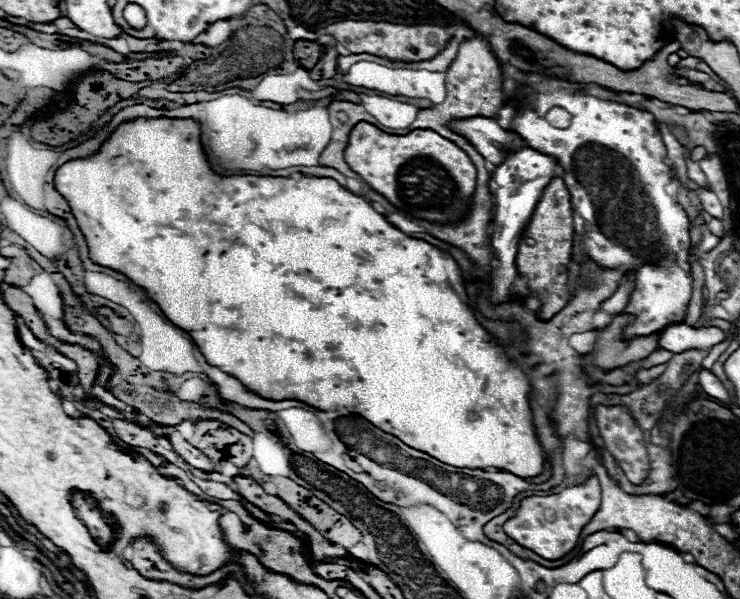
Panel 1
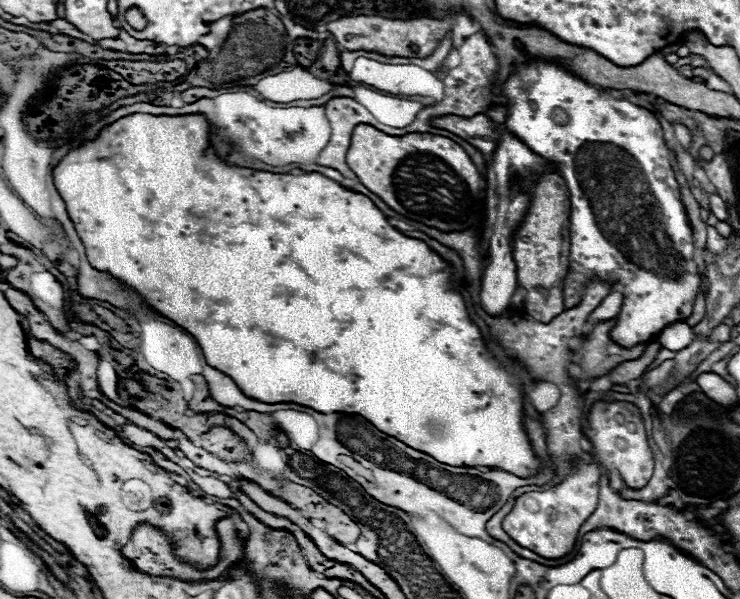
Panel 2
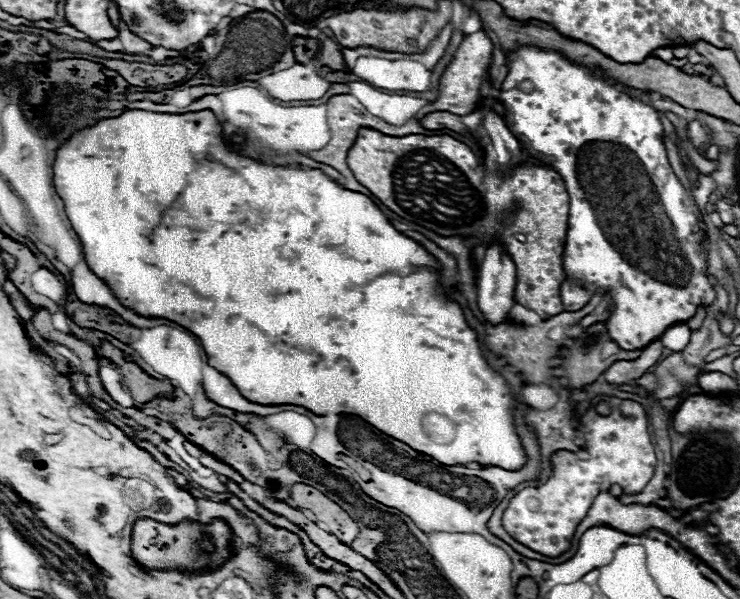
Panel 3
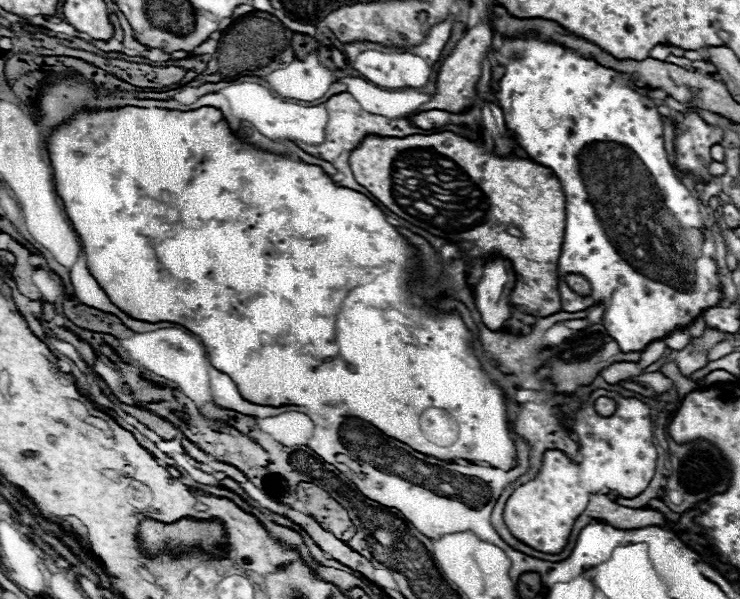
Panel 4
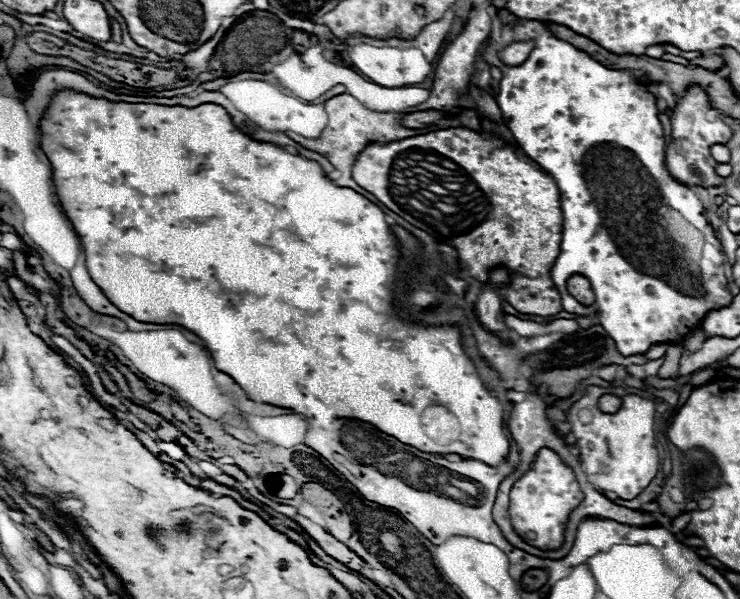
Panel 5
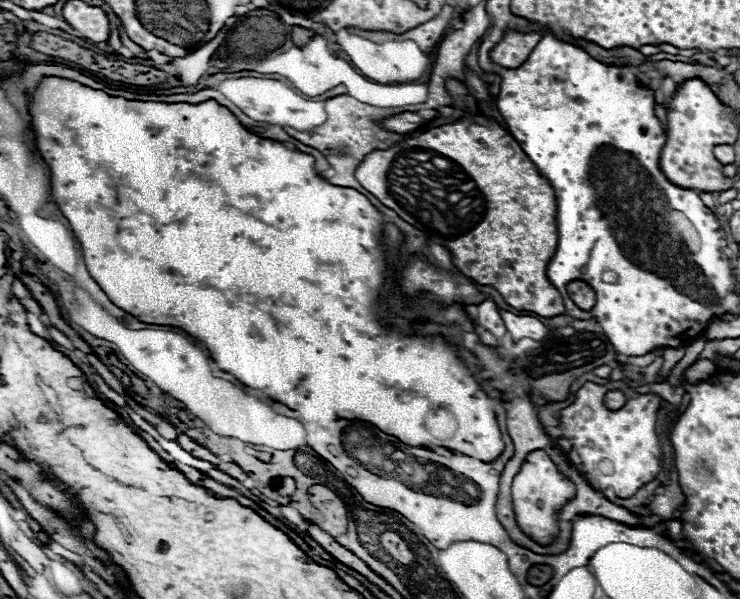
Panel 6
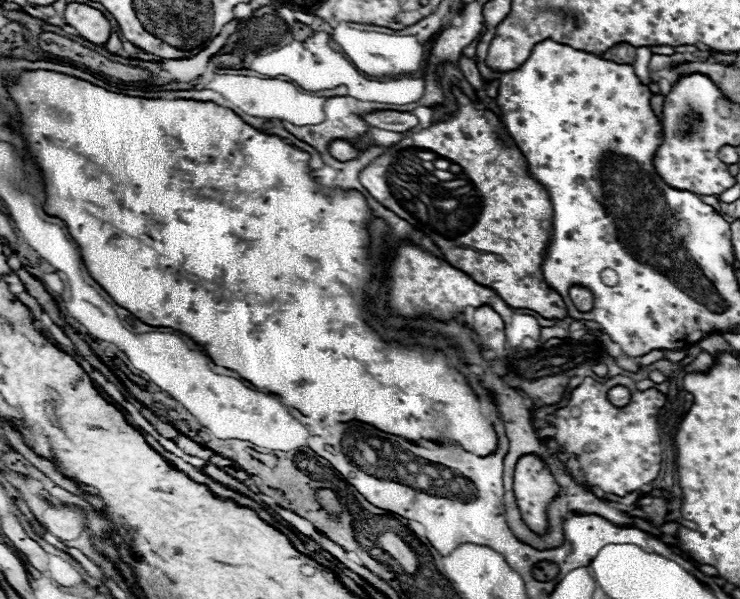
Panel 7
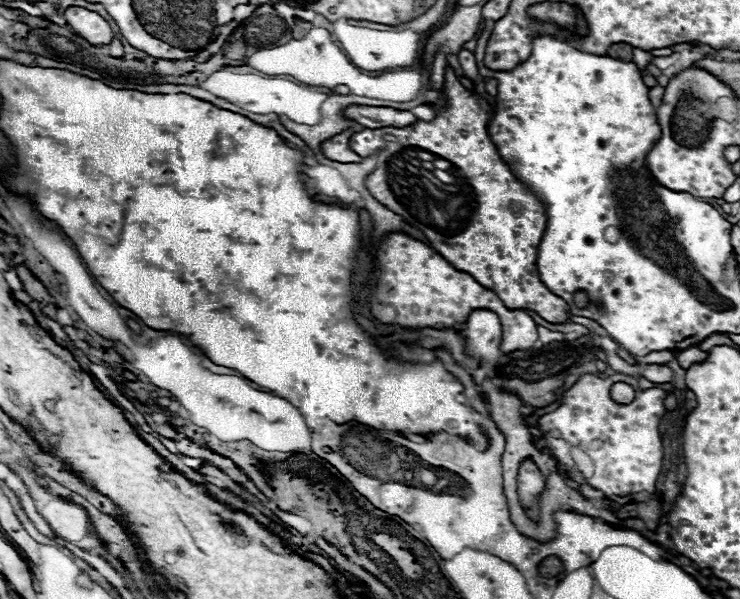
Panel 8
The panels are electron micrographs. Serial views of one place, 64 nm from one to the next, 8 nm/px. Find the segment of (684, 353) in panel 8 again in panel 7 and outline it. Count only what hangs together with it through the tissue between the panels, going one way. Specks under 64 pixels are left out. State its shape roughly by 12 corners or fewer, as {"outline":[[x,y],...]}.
{"outline":[[700,352],[684,372],[700,372],[712,366],[712,356]]}

